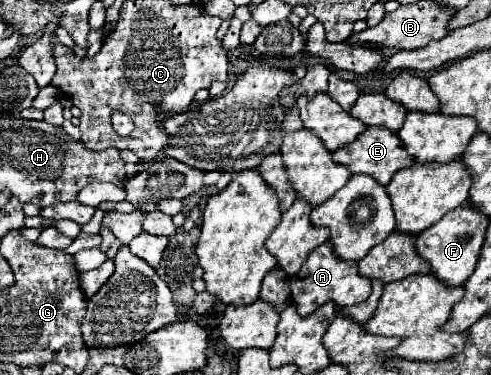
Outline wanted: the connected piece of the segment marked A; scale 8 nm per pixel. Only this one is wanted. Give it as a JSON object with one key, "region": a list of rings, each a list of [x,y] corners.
{"region":[[[325,241],[323,245],[319,245],[307,257],[307,261],[299,269],[299,273],[295,277],[291,277],[289,281],[291,281],[293,303],[297,305],[299,315],[303,315],[303,317],[309,315],[309,313],[313,313],[319,305],[331,301],[331,299],[339,307],[347,307],[347,305],[363,303],[371,295],[371,279],[359,275],[359,263],[355,263],[355,261],[343,261],[343,259],[335,257],[335,249],[331,247],[331,241]]]}

